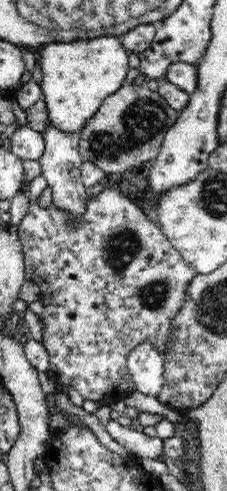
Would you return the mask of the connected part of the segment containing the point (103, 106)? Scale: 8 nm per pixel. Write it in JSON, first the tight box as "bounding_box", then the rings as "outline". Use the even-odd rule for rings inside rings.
{"bounding_box":[79,85,178,174],"outline":[[[125,85],[103,100],[79,132],[79,150],[84,162],[91,162],[108,174],[148,166],[161,150],[165,133],[176,121],[178,111],[158,93],[144,85]]]}

